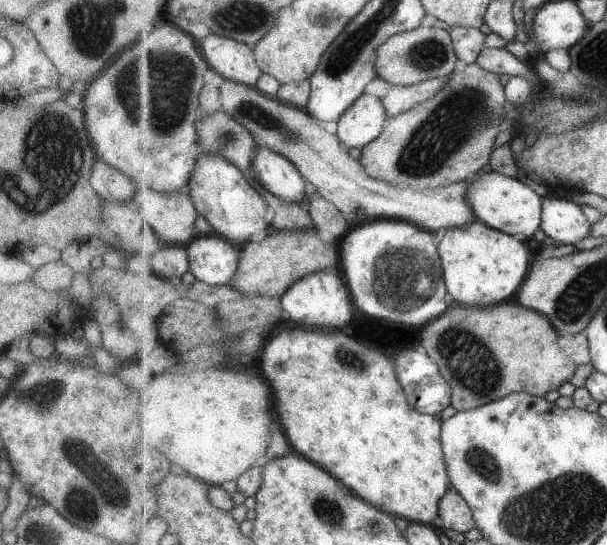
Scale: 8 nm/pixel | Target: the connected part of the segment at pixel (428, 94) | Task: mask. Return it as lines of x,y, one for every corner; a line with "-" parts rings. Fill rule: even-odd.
449,75
409,87
392,84
389,93
382,99
388,117
401,115
409,111
409,109
413,109
415,105
431,99
435,93
439,93
443,89
443,85
447,81
449,81

